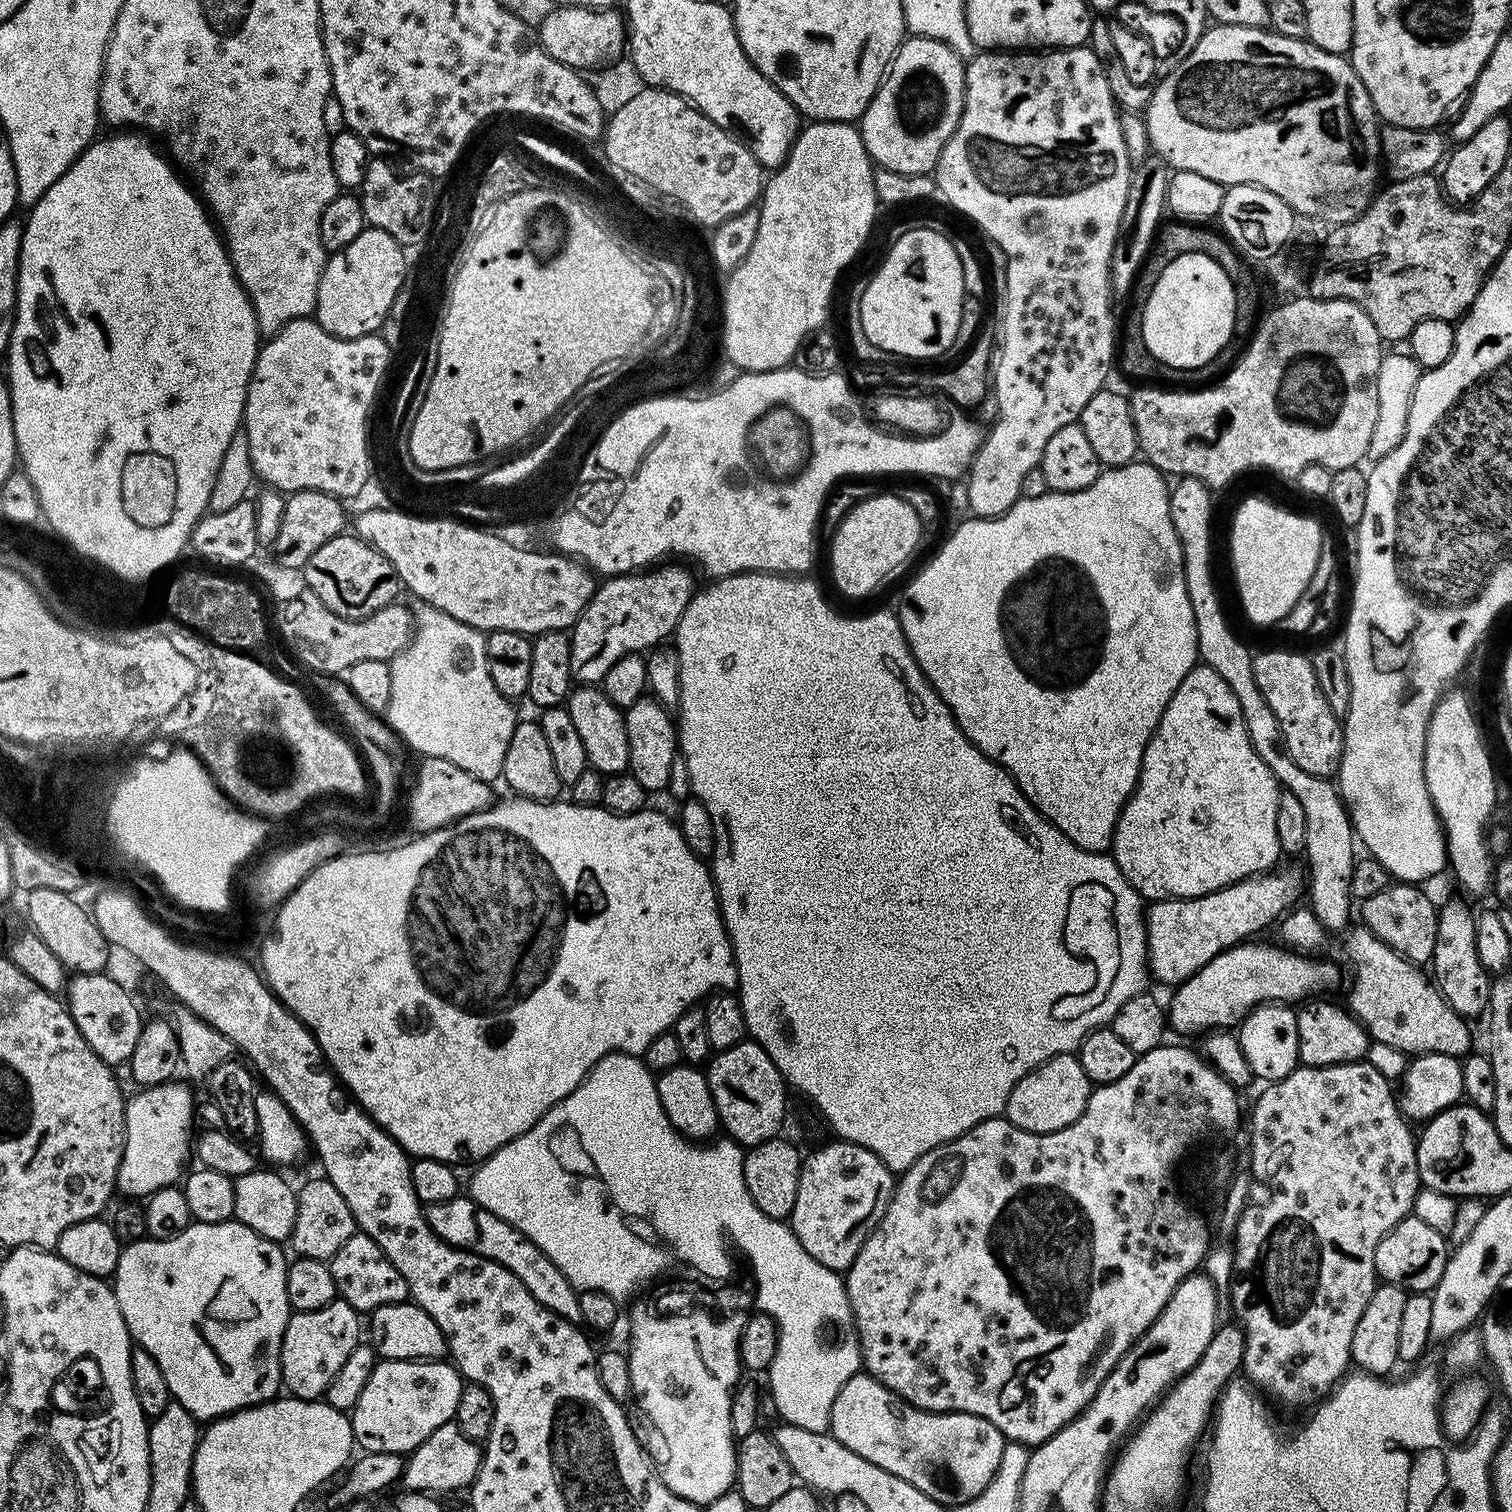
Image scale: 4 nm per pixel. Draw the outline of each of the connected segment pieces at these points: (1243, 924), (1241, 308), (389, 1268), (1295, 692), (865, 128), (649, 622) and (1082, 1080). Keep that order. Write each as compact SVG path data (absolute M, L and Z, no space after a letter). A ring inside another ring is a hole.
M1281 867L1259 876L1249 876L1205 896L1189 900L1173 898L1155 901L1146 912L1148 966L1153 977L1179 986L1191 978L1210 958L1247 941L1255 932L1277 923L1302 896L1302 876Z
M1171 222L1165 223L1163 227L1157 231L1155 241L1152 245L1152 251L1149 252L1147 260L1144 261L1142 269L1143 275L1149 278L1155 278L1162 274L1162 270L1172 261L1172 257L1180 256L1183 252L1201 252L1210 258L1214 258L1214 262L1218 262L1218 266L1222 266L1222 270L1226 270L1226 274L1230 278L1230 282L1236 288L1236 327L1235 331L1251 333L1257 327L1258 315L1256 311L1260 308L1260 288L1256 285L1256 280L1252 277L1252 272L1247 268L1245 257L1234 247L1231 240L1227 236L1221 234L1215 227L1205 226L1200 222Z
M358 1230L350 1238L346 1238L342 1250L338 1250L338 1254L327 1261L327 1266L330 1274L334 1274L337 1297L345 1300L355 1312L371 1314L382 1306L403 1304L409 1299L408 1283L406 1278L402 1278L398 1266L394 1266L394 1262L390 1262L386 1254L382 1254L382 1246L378 1246L378 1242L374 1242L374 1238L364 1232Z
M1257 651L1253 655L1252 665L1254 678L1258 678L1258 690L1262 690L1262 698L1266 698L1270 710L1274 710L1274 718L1278 718L1280 732L1284 735L1284 747L1290 758L1294 758L1306 774L1335 777L1344 753L1344 729L1341 717L1335 716L1326 698L1322 698L1311 659L1296 652Z
M912 36L900 45L892 63L877 90L876 95L868 103L868 108L858 121L858 131L864 140L864 148L868 155L880 168L894 170L898 174L928 174L936 167L938 159L937 145L932 145L936 139L941 139L940 132L932 128L932 120L928 116L952 116L959 118L964 113L964 69L965 61L950 46L925 36ZM908 96L920 96L924 101L920 104L920 112L916 112L907 120Z
M664 562L651 570L630 572L626 576L607 577L597 587L592 600L582 610L570 629L572 649L570 650L570 670L572 679L580 686L596 686L603 681L604 675L624 656L644 654L649 650L663 645L664 640L675 633L678 622L698 591L698 583L692 577L693 569L680 562Z
M1075 1055L1055 1056L1026 1074L1026 1078L1022 1078L1018 1086L1014 1086L1008 1099L1006 1119L1027 1132L1057 1132L1078 1122L1078 1118L1086 1110L1086 1102L1093 1087L1086 1070L1082 1070Z

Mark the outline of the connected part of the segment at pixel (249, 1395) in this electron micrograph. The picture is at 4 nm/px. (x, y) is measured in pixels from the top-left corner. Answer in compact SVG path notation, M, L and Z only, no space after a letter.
M192 1222L186 1230L182 1230L182 1234L169 1240L145 1238L121 1247L118 1266L114 1273L114 1291L118 1310L122 1310L122 1318L128 1327L128 1334L139 1347L146 1350L146 1354L150 1354L150 1358L154 1358L154 1362L158 1362L162 1375L166 1377L166 1386L170 1386L173 1401L182 1405L197 1422L219 1420L221 1416L227 1416L229 1412L237 1412L239 1408L254 1408L258 1404L265 1404L267 1400L277 1399L279 1392L276 1391L281 1391L280 1351L282 1338L286 1334L290 1309L286 1294L289 1261L284 1260L284 1252L280 1248L283 1247L277 1241L262 1238L254 1234L254 1230L250 1230L245 1224L235 1222L226 1224Z

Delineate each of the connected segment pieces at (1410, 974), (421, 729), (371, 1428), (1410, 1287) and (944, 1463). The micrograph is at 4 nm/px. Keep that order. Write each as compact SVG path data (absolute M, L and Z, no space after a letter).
M1353 927L1343 937L1344 956L1356 967L1346 1004L1369 1037L1375 1043L1377 1040L1388 1048L1411 1054L1433 1052L1457 1058L1469 1055L1471 1048L1468 1047L1472 1044L1469 1021L1444 1001L1444 995L1436 989L1423 967L1397 954L1371 927L1363 927Z
M433 611L431 615L432 620L424 620L421 624L419 621L411 644L403 652L399 652L390 662L390 702L386 709L386 723L397 732L409 749L412 747L414 751L421 752L419 754L421 757L442 758L446 762L454 762L454 766L474 774L474 778L489 782L499 781L504 770L506 746L510 746L510 734L514 734L518 723L518 715L516 716L515 710L512 709L513 701L509 697L502 695L498 690L498 686L494 686L494 678L490 678L488 642L485 633L481 629L471 628L469 624L463 624L454 618L450 618L445 612Z
M381 1359L351 1410L352 1439L364 1452L411 1454L438 1426L453 1423L464 1385L459 1371L443 1359Z
M1409 1214L1382 1242L1378 1242L1378 1250L1374 1254L1376 1263L1376 1275L1383 1283L1397 1284L1405 1292L1431 1293L1442 1272L1446 1269L1448 1257L1450 1255L1450 1244L1446 1236L1434 1230L1431 1226L1417 1218L1416 1215Z
M863 1370L848 1377L846 1386L838 1390L838 1398L834 1398L828 1423L830 1434L838 1442L842 1442L846 1450L854 1450L858 1458L866 1458L866 1462L874 1462L874 1466L910 1482L910 1486L925 1490L984 1488L1000 1467L1000 1456L1004 1453L1006 1443L994 1425L986 1422L986 1418L978 1418L965 1412L925 1412L923 1408L916 1408L903 1400L897 1392L890 1391L886 1385Z

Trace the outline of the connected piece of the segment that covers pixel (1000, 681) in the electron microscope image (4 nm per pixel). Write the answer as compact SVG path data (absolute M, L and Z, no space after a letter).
M1133 462L1123 464L1121 468L1109 468L1101 471L1100 476L1093 484L1077 492L1053 492L1049 490L1042 498L1030 498L1029 500L1021 498L1017 500L1016 505L1010 511L1005 512L1003 516L971 518L972 520L958 525L953 530L952 537L937 550L936 557L909 582L908 597L905 598L904 605L898 608L900 625L906 634L906 642L914 654L922 674L930 681L932 689L942 698L942 702L946 702L946 706L954 714L954 718L958 722L958 726L966 734L966 738L975 748L982 750L982 754L986 754L986 758L990 758L996 764L1001 764L1010 773L1014 778L1014 782L1022 790L1024 797L1036 807L1036 811L1040 815L1045 816L1058 830L1062 830L1062 834L1066 834L1066 838L1070 838L1070 842L1074 842L1087 852L1107 853L1111 849L1112 835L1116 833L1116 823L1120 817L1120 812L1123 810L1124 804L1132 796L1140 777L1144 748L1150 742L1152 735L1156 733L1156 727L1170 702L1170 698L1174 698L1174 690L1178 690L1182 678L1186 678L1186 674L1190 674L1190 670L1197 667L1198 664L1200 651L1198 650L1198 630L1194 622L1194 606L1190 606L1190 594L1184 577L1182 546L1180 545L1178 534L1174 530L1174 522L1170 518L1169 491L1170 484L1166 479L1165 473L1160 472L1153 464Z

